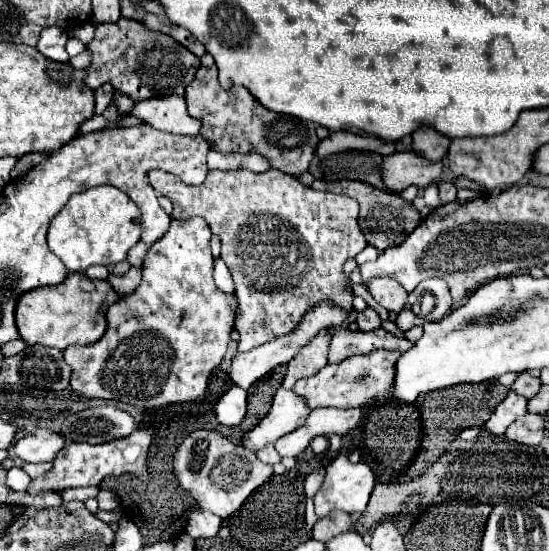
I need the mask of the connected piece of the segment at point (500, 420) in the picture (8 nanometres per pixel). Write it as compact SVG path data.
M508 393L508 397L496 407L492 417L486 421L486 431L490 431L496 437L502 437L512 421L526 415L526 399L514 393Z

